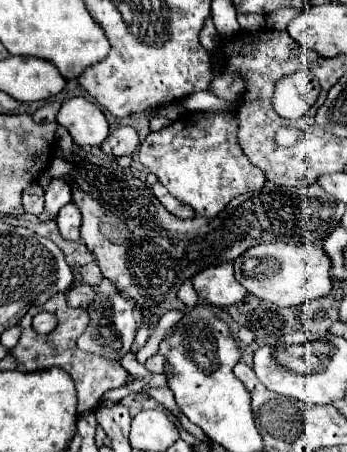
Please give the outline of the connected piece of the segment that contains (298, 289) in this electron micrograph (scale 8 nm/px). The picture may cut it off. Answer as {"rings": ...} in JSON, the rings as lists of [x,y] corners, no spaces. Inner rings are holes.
{"rings":[[[311,243],[303,245],[255,245],[239,255],[235,261],[235,279],[255,297],[275,303],[279,307],[295,307],[305,301],[325,297],[331,291],[331,261],[329,257]]]}

